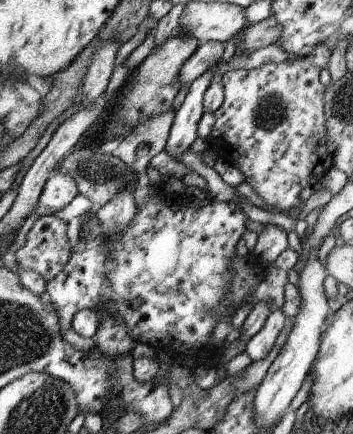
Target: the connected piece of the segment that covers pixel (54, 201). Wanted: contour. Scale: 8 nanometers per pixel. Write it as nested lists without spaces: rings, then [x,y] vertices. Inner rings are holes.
[[[58,170],[53,171],[44,184],[41,197],[38,198],[38,206],[43,205],[46,209],[62,209],[79,194],[79,186],[75,179]]]

